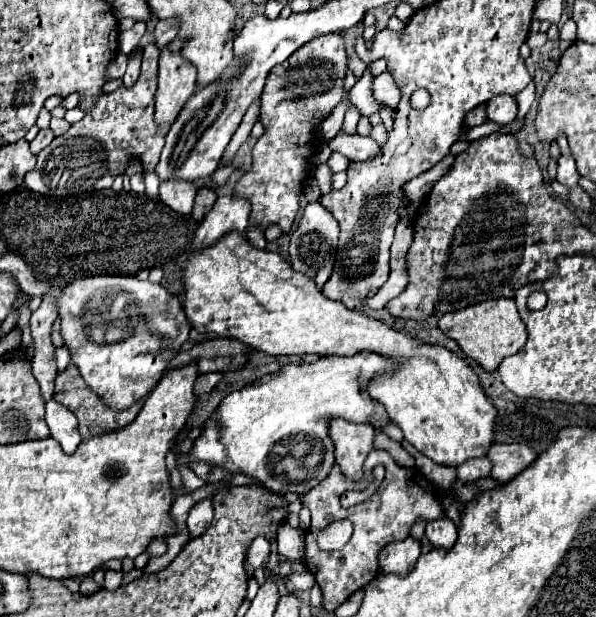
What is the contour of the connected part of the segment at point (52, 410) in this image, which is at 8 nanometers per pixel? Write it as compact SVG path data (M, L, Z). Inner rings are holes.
M51 400L47 402L45 422L51 430L51 438L55 438L61 444L63 452L73 454L81 444L81 434L77 430L75 414L71 414L71 410L67 410L63 404Z

